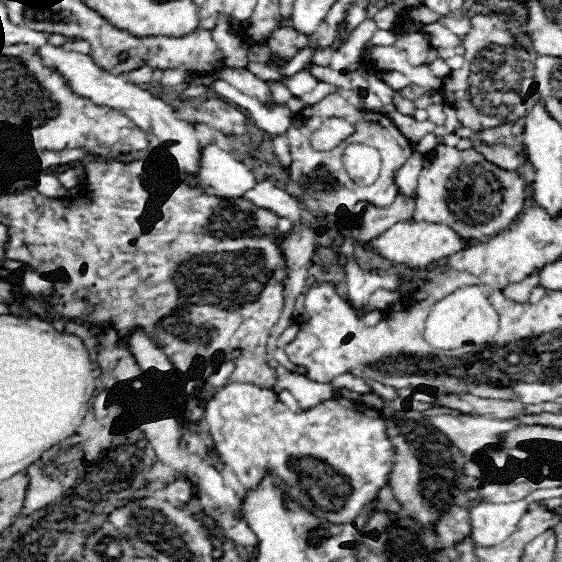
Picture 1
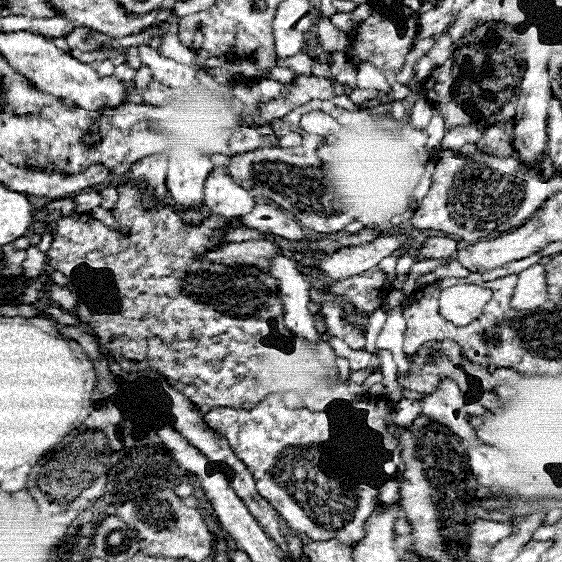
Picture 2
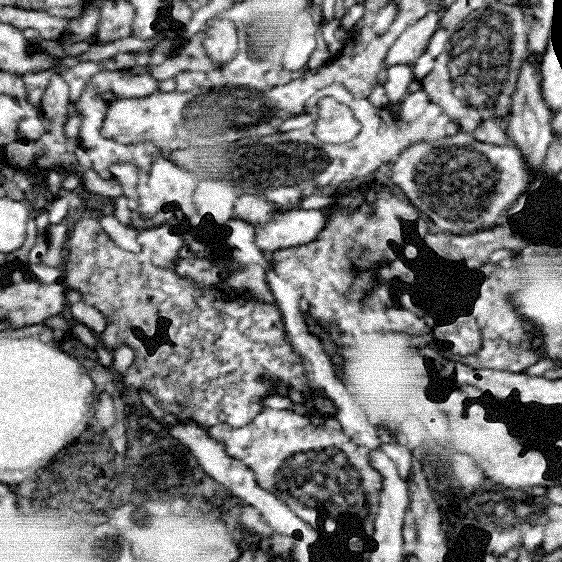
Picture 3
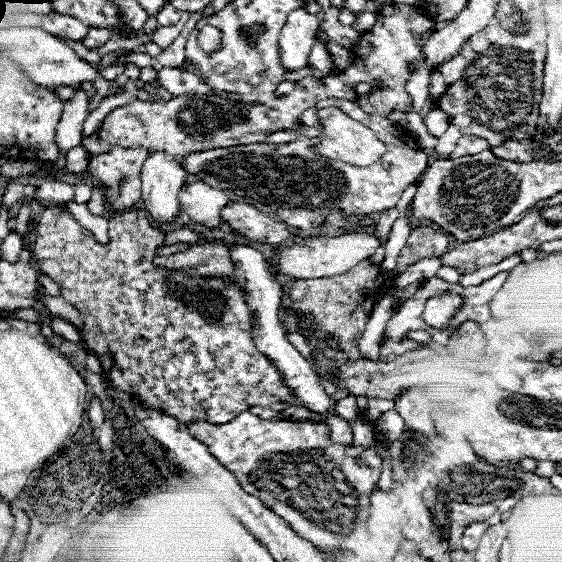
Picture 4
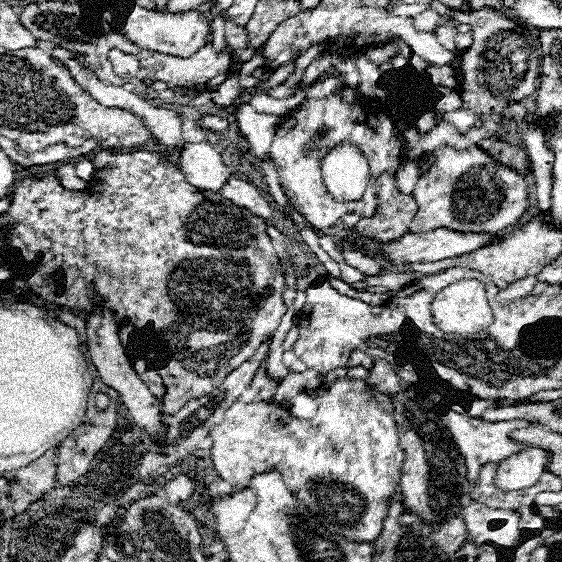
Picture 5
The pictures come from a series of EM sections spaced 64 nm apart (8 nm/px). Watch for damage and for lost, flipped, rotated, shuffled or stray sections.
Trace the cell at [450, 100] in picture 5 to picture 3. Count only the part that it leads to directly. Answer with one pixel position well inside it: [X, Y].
[415, 103]

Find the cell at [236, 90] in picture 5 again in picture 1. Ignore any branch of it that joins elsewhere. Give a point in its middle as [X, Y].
[271, 122]

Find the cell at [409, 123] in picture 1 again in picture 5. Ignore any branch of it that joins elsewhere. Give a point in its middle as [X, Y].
[463, 119]

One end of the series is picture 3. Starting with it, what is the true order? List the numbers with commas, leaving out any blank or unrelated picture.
3, 4, 2, 1, 5

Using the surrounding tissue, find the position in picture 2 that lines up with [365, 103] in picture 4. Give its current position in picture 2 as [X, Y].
[352, 101]

